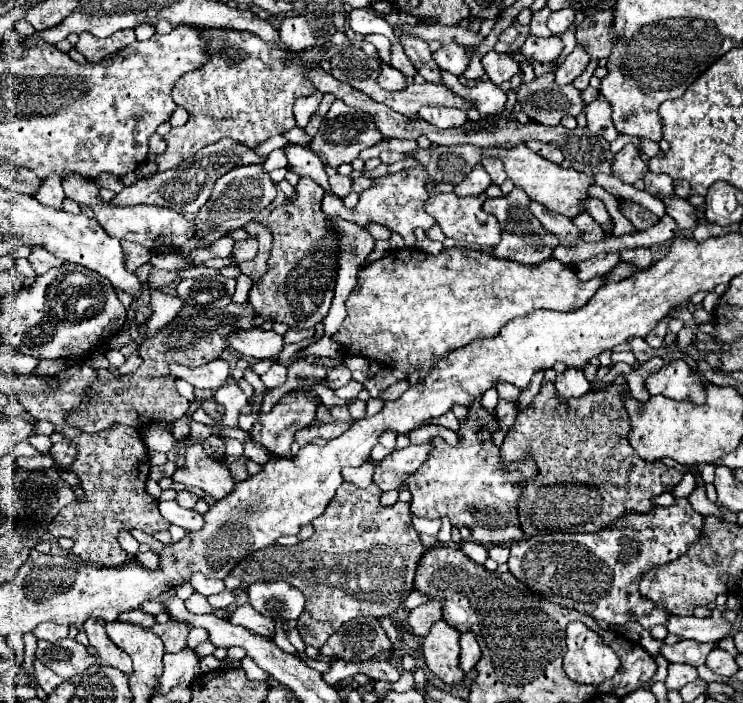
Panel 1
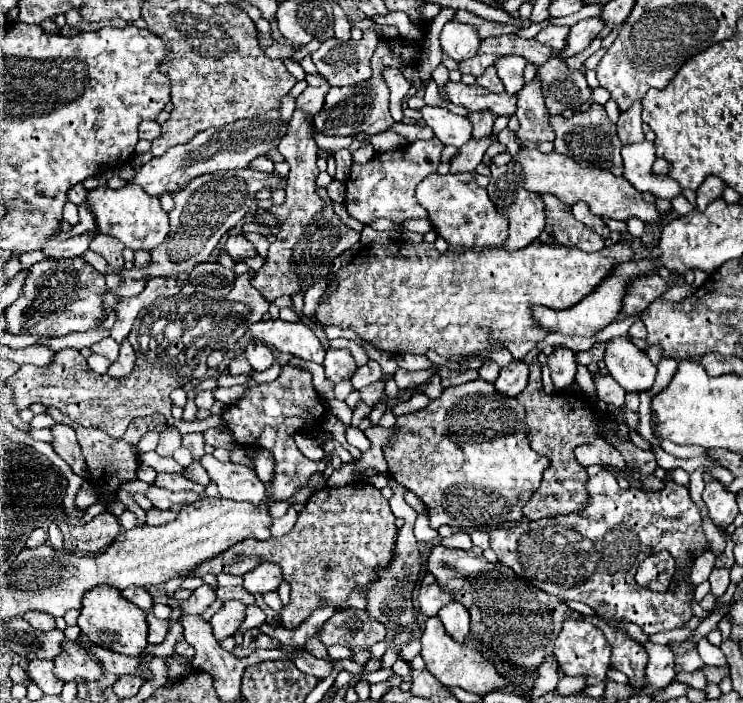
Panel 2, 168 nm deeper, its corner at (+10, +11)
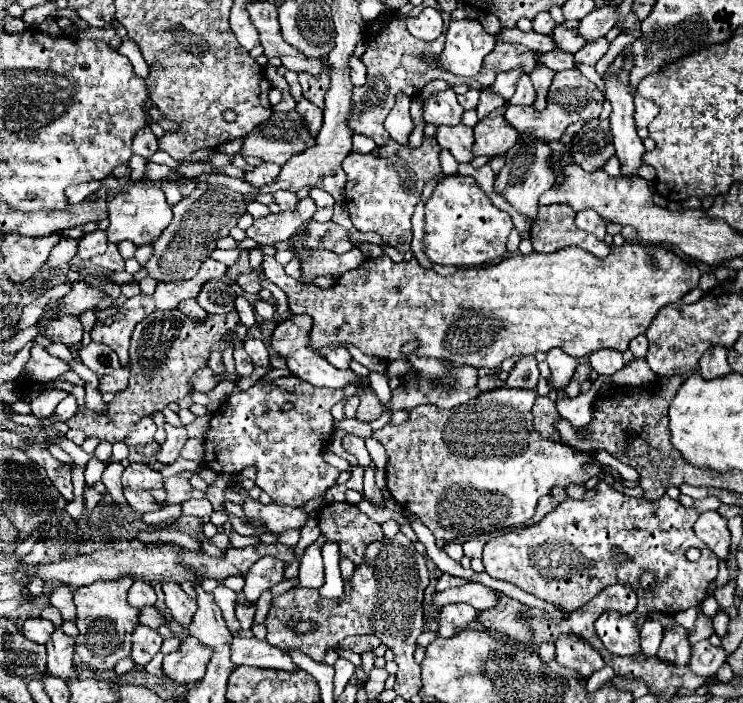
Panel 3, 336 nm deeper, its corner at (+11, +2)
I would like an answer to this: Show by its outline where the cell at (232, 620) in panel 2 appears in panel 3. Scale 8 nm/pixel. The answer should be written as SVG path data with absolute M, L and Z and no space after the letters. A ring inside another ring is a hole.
M187 636L181 642L181 650L167 654L163 660L163 676L165 680L183 686L195 680L201 680L205 674L205 662L209 660L209 650L197 642L197 638Z

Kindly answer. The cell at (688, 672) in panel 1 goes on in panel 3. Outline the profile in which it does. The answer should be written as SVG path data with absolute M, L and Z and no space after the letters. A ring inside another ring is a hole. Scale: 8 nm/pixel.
M701 640L693 646L693 656L689 662L689 668L699 676L715 676L719 666L725 664L727 652L719 646L711 646L709 640Z

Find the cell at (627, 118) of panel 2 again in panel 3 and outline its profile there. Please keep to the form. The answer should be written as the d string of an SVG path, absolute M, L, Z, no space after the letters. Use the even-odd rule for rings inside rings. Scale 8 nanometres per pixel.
M635 96L635 124L637 124L637 128L649 126L649 122L655 118L657 112L659 112L659 106L655 102Z

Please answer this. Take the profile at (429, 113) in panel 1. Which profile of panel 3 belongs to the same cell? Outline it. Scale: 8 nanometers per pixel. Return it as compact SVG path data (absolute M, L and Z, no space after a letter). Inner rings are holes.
M439 126L437 142L441 148L449 150L457 162L473 162L473 130L469 126Z

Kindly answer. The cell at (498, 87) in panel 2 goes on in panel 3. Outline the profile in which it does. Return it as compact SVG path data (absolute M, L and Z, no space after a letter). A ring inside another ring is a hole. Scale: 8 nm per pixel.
M515 68L515 70L509 70L509 72L501 72L497 78L495 78L495 84L493 84L493 90L497 94L501 94L505 100L509 100L513 94L515 94L515 86L517 86L517 80L519 76L523 76L525 72L521 68Z

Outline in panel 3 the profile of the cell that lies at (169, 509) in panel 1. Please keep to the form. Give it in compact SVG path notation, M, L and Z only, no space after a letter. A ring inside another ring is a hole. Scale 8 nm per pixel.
M123 488L123 494L125 494L127 504L129 504L133 510L141 512L141 514L145 514L145 512L153 512L153 510L159 510L159 508L161 508L161 504L155 502L155 498L153 498L147 490L133 492L133 490Z

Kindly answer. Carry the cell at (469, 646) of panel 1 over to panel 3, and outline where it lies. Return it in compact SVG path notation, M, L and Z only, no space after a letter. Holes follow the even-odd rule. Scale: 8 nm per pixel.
M447 604L441 608L441 626L439 626L439 636L449 638L455 632L459 632L463 626L467 626L477 612L469 604Z

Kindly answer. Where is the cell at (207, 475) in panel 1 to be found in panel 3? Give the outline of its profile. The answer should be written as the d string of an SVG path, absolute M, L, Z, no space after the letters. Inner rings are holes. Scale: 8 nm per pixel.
M239 490L239 494L245 498L245 514L249 518L255 518L255 520L263 520L267 524L267 528L271 532L285 532L289 528L303 528L305 522L307 522L307 512L303 508L293 508L293 506L279 506L279 504L259 504L257 500L251 500L247 490Z

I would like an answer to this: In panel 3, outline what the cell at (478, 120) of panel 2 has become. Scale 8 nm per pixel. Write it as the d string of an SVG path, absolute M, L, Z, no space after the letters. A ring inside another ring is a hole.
M483 88L481 90L481 98L479 98L479 106L477 106L477 114L479 114L479 120L481 118L485 118L485 114L489 114L491 110L495 110L497 106L503 106L505 104L505 100L499 96L499 94L495 94L491 88Z

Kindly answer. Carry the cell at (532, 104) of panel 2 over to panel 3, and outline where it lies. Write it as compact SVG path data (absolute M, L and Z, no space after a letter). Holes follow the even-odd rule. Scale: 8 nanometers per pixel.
M541 64L541 66L535 66L535 70L529 74L533 86L535 86L535 80L537 80L537 86L535 86L535 90L537 90L535 108L537 108L537 110L543 110L545 104L547 104L547 90L549 90L549 86L551 86L553 76L555 76L555 70L551 70L551 68L543 66L543 64Z

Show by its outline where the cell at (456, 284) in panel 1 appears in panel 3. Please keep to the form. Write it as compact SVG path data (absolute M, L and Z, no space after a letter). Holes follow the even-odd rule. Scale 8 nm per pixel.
M625 242L623 246L619 248L613 248L611 254L607 258L595 258L593 254L581 250L581 248L565 248L565 250L557 250L557 252L551 252L551 254L537 254L537 252L531 252L529 256L523 256L523 254L517 254L515 258L505 258L501 260L499 264L491 264L487 268L465 268L465 270L457 270L453 276L439 276L435 270L425 270L419 266L419 262L413 258L409 262L399 262L395 264L389 256L381 256L381 258L367 258L359 268L351 270L351 272L345 272L339 276L339 282L329 288L329 290L319 290L315 286L307 286L299 280L293 280L285 274L283 266L277 264L275 258L271 258L264 254L263 272L265 276L277 284L289 298L289 308L293 310L293 314L301 312L301 314L309 314L313 318L313 328L309 332L309 346L313 350L319 350L319 348L325 348L329 344L353 344L357 346L363 354L367 356L375 356L375 358L381 358L385 362L393 362L395 358L403 356L401 354L401 346L409 340L417 340L419 342L419 348L417 348L417 356L433 356L433 358L447 358L451 360L455 366L463 366L463 364L469 364L469 366L475 366L475 368L497 368L501 366L503 360L515 356L515 354L521 354L521 356L531 356L539 350L543 352L549 352L551 348L563 348L563 352L567 352L569 356L573 358L583 358L583 356L589 356L593 354L595 350L601 350L601 348L613 348L613 350L619 350L619 352L625 352L629 348L629 342L639 336L639 334L645 334L645 330L651 326L651 322L655 320L657 312L671 304L671 302L677 302L681 300L687 292L691 292L697 282L699 282L699 268L695 264L689 264L685 260L681 260L679 256L675 256L671 250L665 250L663 246L645 246L645 244L639 244L639 242Z

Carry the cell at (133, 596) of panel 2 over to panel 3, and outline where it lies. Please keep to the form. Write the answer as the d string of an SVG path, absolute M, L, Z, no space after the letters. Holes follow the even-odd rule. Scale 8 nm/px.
M135 580L131 590L129 590L127 600L129 600L131 606L135 606L139 610L141 610L141 606L153 606L155 604L155 590L153 590L153 586L149 582Z

